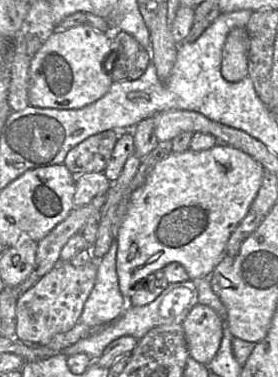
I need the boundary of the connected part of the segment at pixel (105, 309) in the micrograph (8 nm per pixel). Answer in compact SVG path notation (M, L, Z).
M114 240L105 256L99 260L94 287L84 304L80 316L79 321L91 328L100 328L111 323L120 317L127 307L127 299L122 295L119 289L119 281L116 271L116 256L117 242Z

